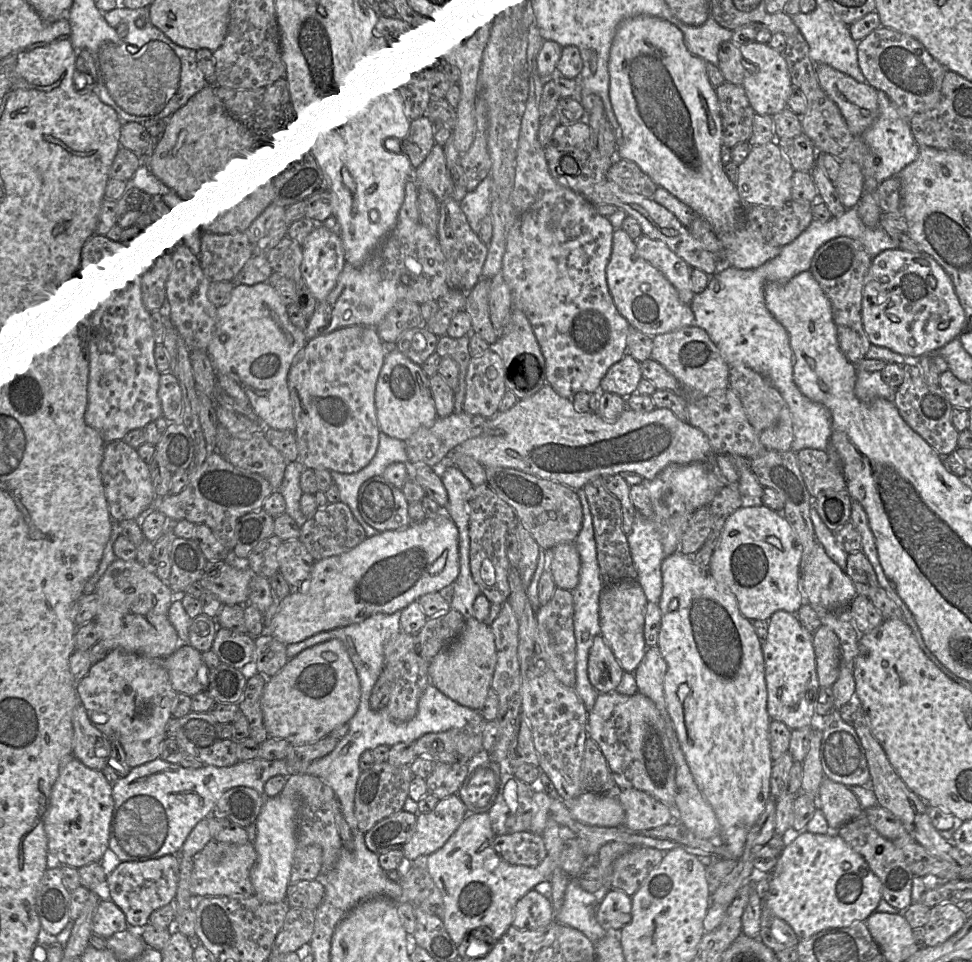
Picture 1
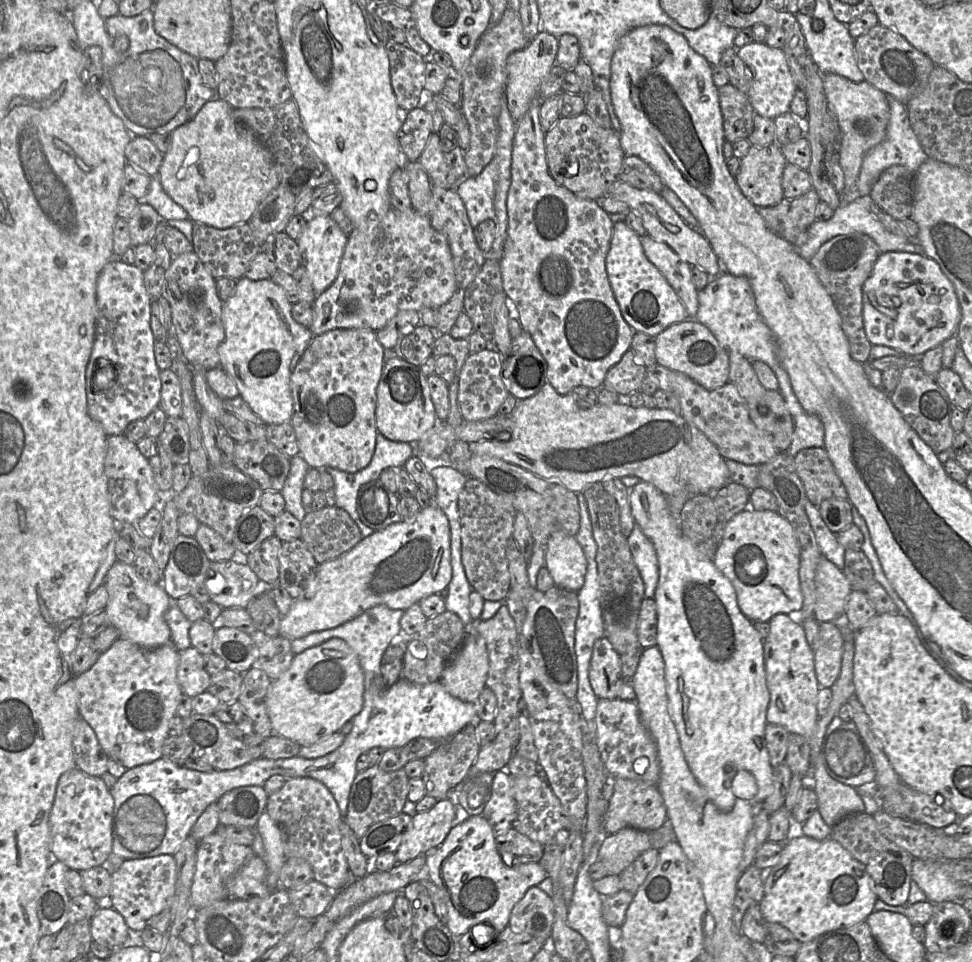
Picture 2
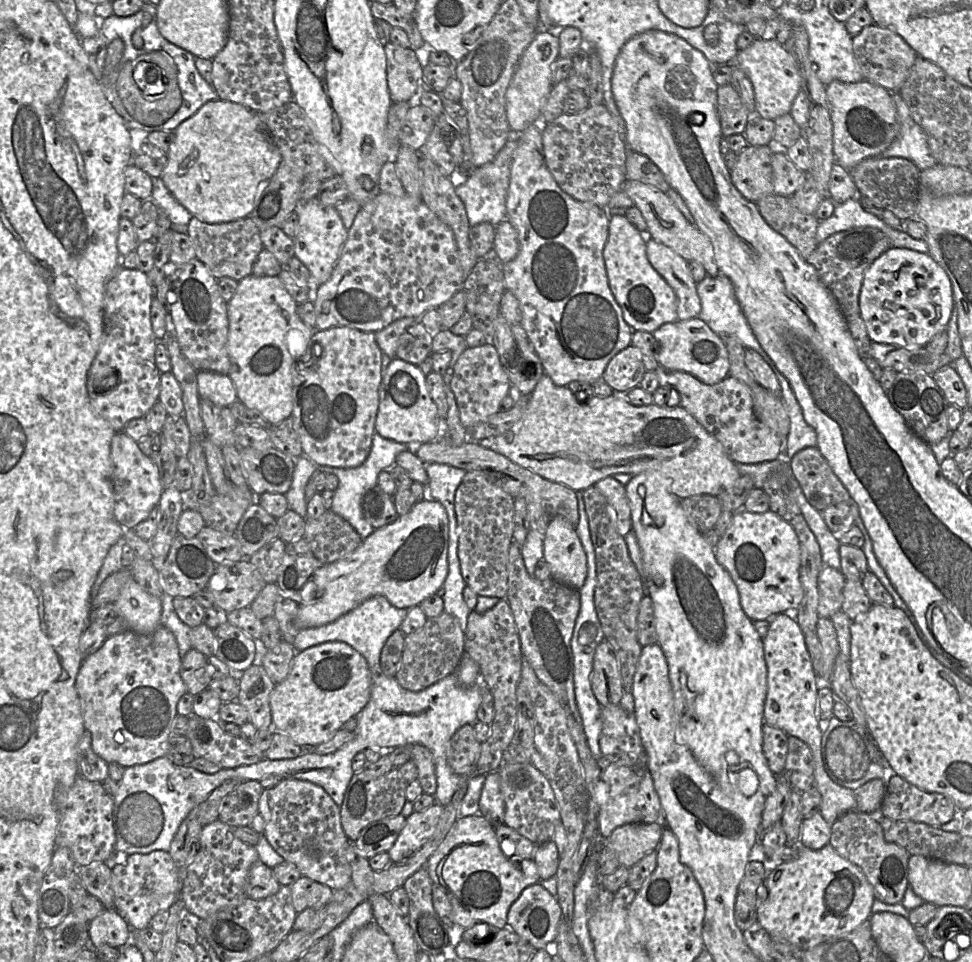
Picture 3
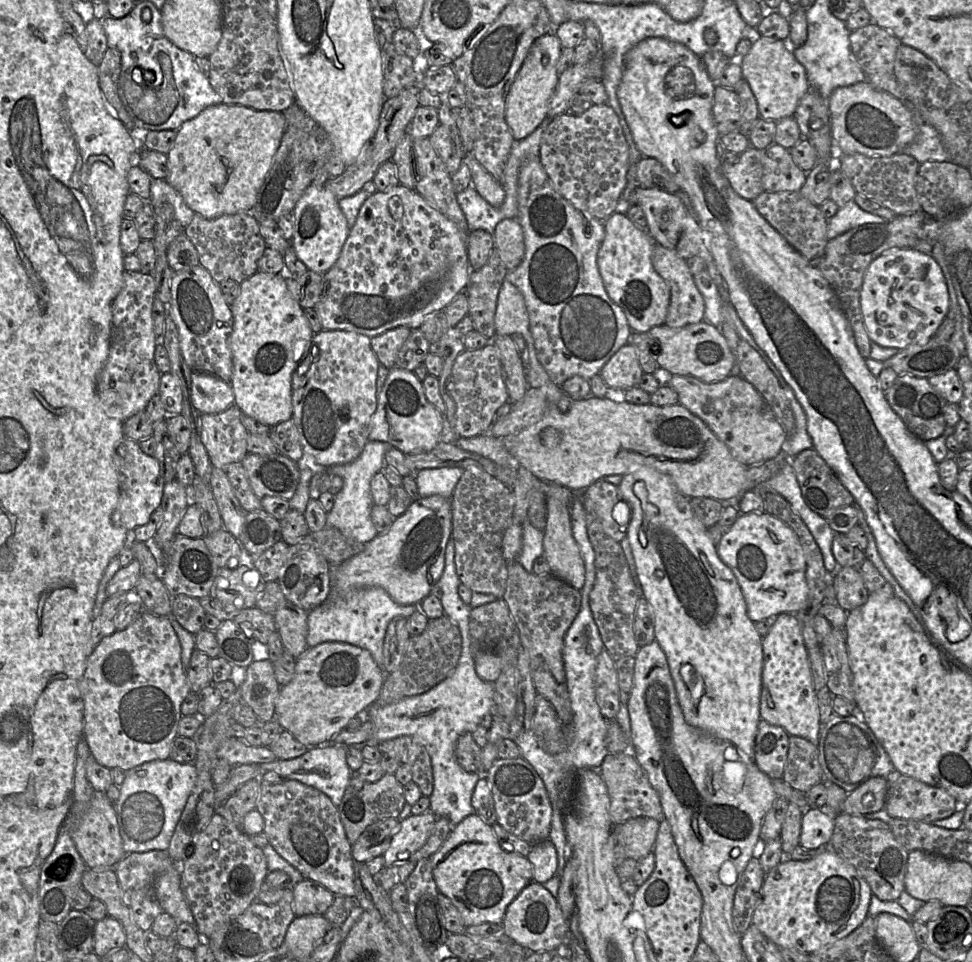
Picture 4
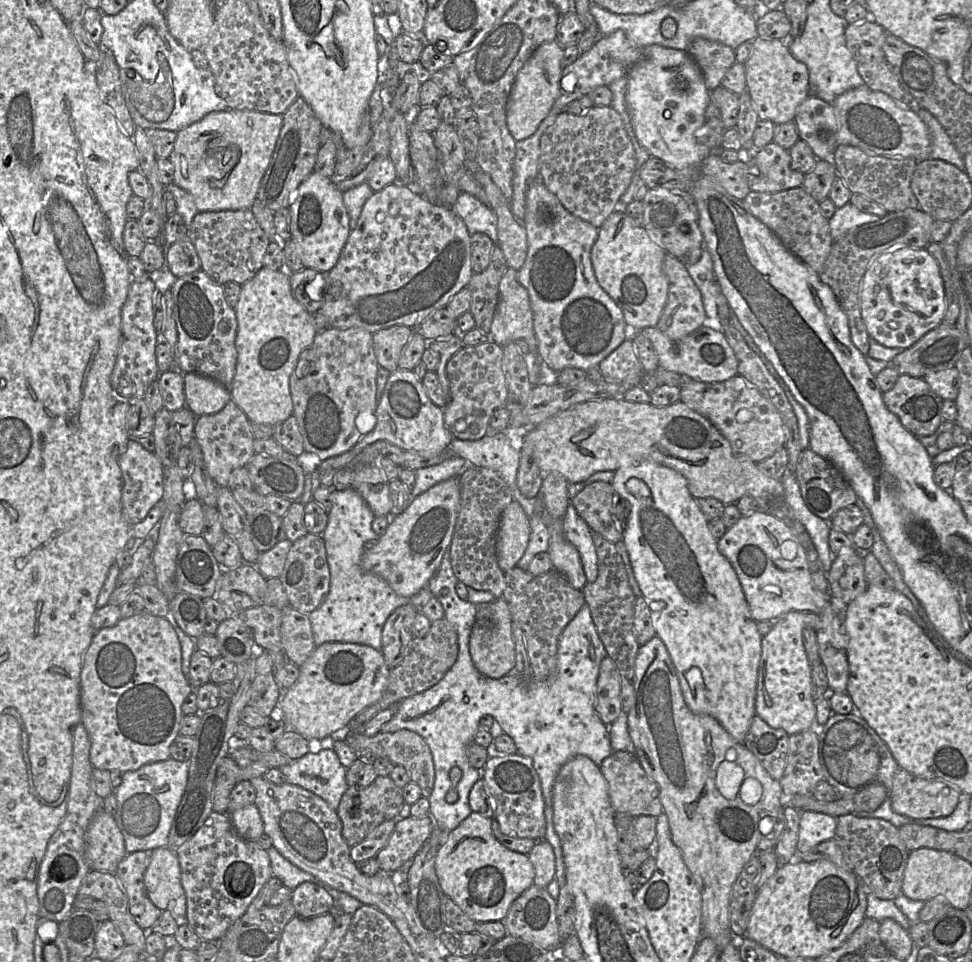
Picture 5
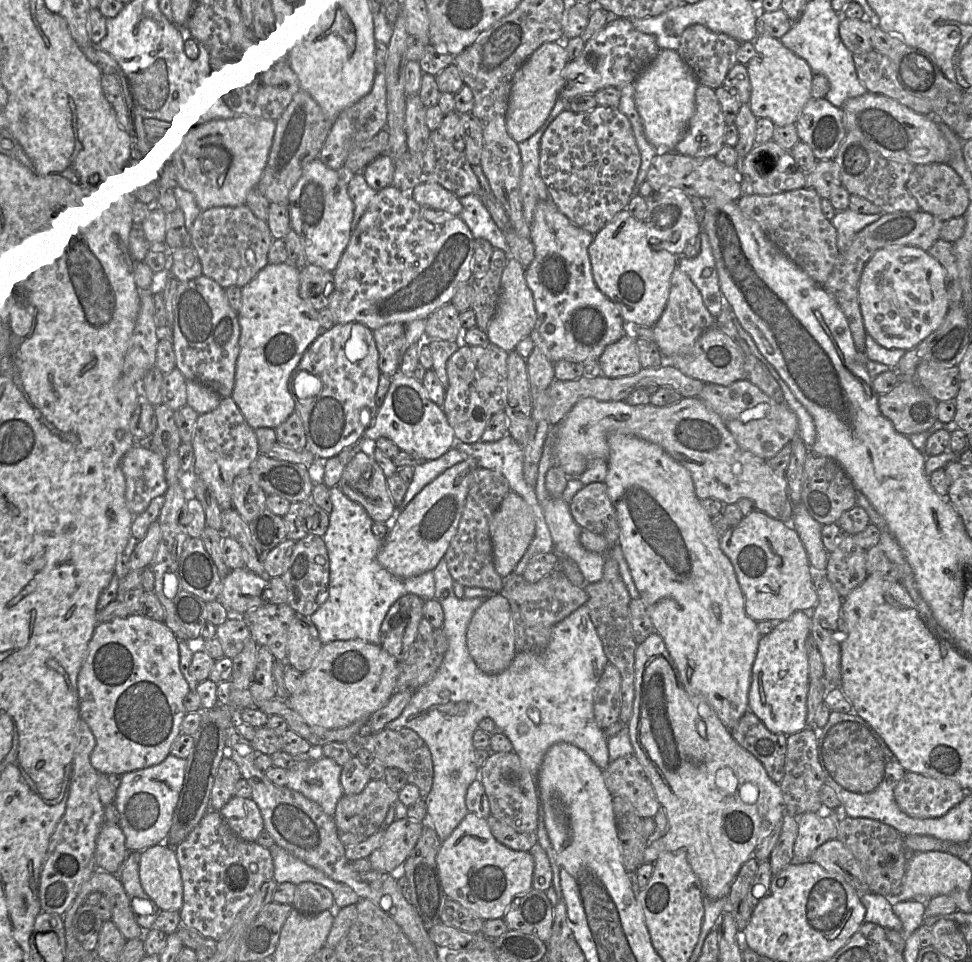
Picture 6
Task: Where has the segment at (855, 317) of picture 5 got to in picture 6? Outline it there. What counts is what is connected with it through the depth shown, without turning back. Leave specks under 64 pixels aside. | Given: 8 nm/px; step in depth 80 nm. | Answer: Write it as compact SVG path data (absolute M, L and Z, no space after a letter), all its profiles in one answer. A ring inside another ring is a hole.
M921 210L915 212L885 213L877 221L859 231L849 248L839 253L834 268L823 284L823 287L835 298L837 304L845 314L855 347L858 351L865 353L866 349L865 337L867 333L859 304L859 282L865 264L877 250L887 247L912 246L928 251L940 239L943 224L944 221L937 216Z

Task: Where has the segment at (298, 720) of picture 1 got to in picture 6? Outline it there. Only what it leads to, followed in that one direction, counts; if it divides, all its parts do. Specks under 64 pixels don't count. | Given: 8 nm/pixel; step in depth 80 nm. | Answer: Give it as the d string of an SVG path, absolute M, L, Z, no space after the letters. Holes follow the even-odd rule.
M336 640L322 645L311 667L303 673L304 691L290 695L287 704L311 727L344 728L362 717L370 717L382 708L395 693L398 674L399 662L380 645L362 640Z

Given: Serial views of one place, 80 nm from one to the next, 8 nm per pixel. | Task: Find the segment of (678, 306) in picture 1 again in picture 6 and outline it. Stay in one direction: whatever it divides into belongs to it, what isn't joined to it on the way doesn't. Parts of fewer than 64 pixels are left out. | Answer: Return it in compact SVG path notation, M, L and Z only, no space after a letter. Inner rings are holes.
M626 209L594 234L588 253L595 284L615 304L623 320L653 327L667 304L678 256L663 249L660 243L650 244L648 227Z

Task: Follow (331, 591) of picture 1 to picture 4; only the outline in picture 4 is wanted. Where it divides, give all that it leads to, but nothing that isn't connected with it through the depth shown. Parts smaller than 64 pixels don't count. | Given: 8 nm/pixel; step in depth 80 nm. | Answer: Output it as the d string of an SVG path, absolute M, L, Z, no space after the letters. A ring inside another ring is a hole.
M432 495L425 498L419 498L413 500L408 509L404 514L397 517L391 527L384 533L378 534L373 540L368 542L364 549L358 554L352 556L350 559L344 561L338 566L332 568L332 589L333 595L343 595L344 593L350 593L356 589L366 588L366 587L380 587L384 589L390 597L398 604L401 605L419 605L424 598L430 595L432 587L440 579L445 564L445 550L449 539L452 536L452 508L450 499L444 498L440 495Z

